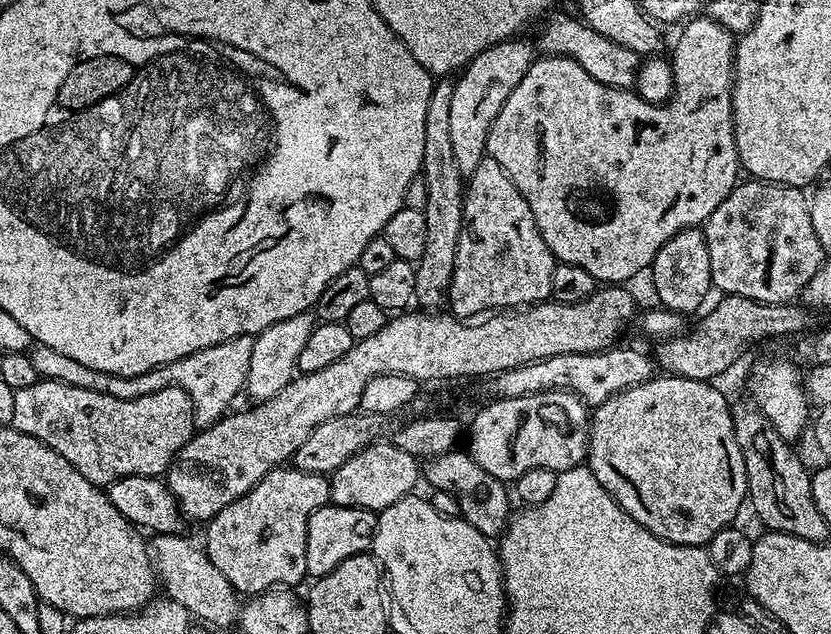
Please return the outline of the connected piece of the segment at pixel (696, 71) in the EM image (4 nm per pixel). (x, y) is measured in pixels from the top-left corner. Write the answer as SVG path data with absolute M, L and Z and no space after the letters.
M700 14L689 19L679 29L681 32L676 40L676 49L670 52L674 74L672 99L665 104L651 104L636 95L635 91L606 86L598 82L598 78L590 78L590 74L586 74L586 70L582 70L582 66L578 66L578 62L570 58L544 54L533 59L526 74L522 74L522 82L514 86L510 98L506 98L502 110L498 110L498 118L494 118L490 126L487 155L493 156L498 166L506 170L510 182L518 186L522 198L526 198L534 214L534 222L546 246L550 246L552 255L559 263L582 266L582 270L590 270L590 274L594 274L596 281L607 282L612 286L628 282L624 280L638 275L643 268L644 271L651 269L652 259L658 254L658 250L662 250L662 246L666 246L666 242L670 242L670 238L674 238L674 234L687 228L703 225L704 221L710 218L710 214L718 210L722 198L726 198L726 194L730 194L730 190L736 187L738 183L736 172L741 171L740 156L736 153L734 118L732 117L732 82L736 66L737 37L725 30L711 15L704 15Z

